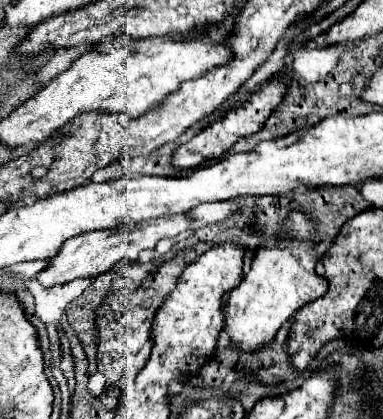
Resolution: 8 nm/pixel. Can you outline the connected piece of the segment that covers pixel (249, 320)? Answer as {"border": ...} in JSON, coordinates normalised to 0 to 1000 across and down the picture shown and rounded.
{"border":[[[760,506],[749,535],[755,554],[781,563],[781,573],[765,573],[760,587],[744,592],[718,587],[708,597],[702,592],[676,597],[655,625],[645,663],[634,663],[619,687],[593,697],[587,788],[598,797],[603,831],[624,840],[655,845],[692,831],[718,807],[739,768],[749,768],[781,735],[838,711],[854,697],[854,668],[828,659],[822,649],[822,635],[833,625],[828,582],[807,573],[822,530],[786,506]]]}

